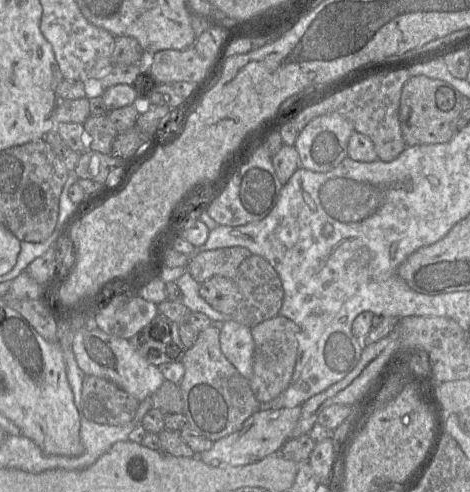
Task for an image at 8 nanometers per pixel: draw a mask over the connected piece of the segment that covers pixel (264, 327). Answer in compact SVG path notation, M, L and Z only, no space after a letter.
M277 315L254 326L251 332L255 350L250 387L260 403L269 402L279 396L290 384L297 360L300 327L291 319Z

